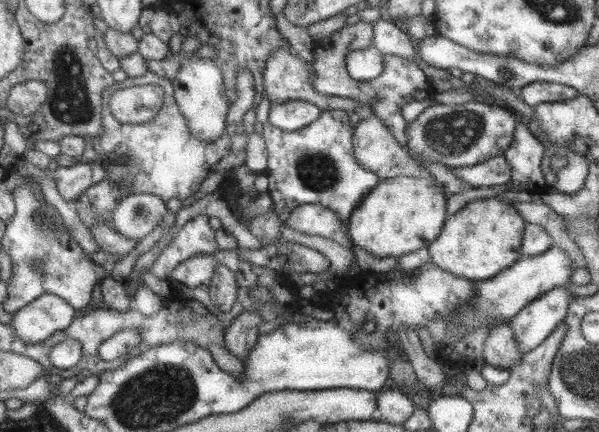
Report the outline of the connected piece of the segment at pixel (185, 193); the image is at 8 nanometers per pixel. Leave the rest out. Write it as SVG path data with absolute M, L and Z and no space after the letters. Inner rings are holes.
M160 79L160 88L164 91L162 106L157 115L150 121L142 124L120 124L106 107L108 97L102 97L101 123L102 134L92 138L93 149L102 155L123 155L128 157L128 164L118 164L106 160L103 163L107 168L105 177L119 181L122 187L128 189L128 194L151 194L164 200L166 205L179 204L182 200L194 195L198 191L201 181L210 173L211 165L220 161L231 146L231 139L222 133L220 137L210 143L192 137L188 131L188 123L173 99L173 88L166 79Z

